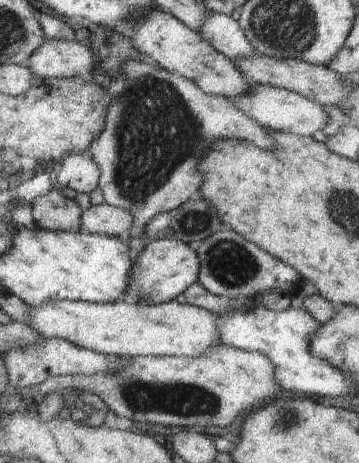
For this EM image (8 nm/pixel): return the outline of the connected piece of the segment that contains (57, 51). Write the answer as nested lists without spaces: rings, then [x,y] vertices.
[[[46,41],[30,56],[27,67],[41,78],[89,78],[95,66],[95,54],[79,42]]]

